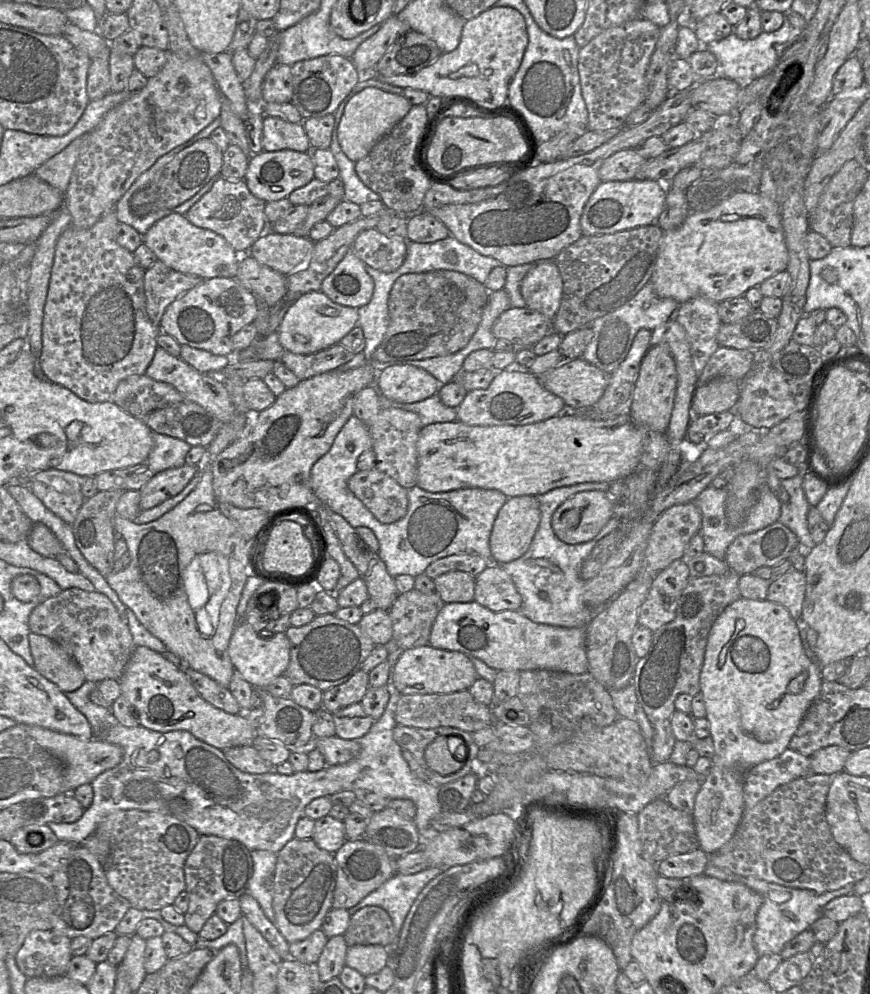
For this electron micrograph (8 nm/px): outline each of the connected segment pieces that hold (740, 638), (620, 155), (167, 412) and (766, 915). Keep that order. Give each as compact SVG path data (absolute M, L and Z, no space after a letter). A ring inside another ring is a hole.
M741 597L740 599L727 606L713 623L708 635L699 681L701 689L700 693L703 695L705 702L706 719L710 723L710 733L714 743L714 757L712 758L712 766L708 774L704 776L704 779L701 782L701 787L696 796L694 811L692 814L700 849L706 854L711 855L720 850L725 844L727 844L734 836L741 822L743 813L745 811L743 799L743 781L746 772L750 768L760 763L772 760L780 756L787 748L789 748L792 737L800 726L809 707L820 692L821 685L823 683L821 668L822 667L820 667L819 665L814 664L805 654L796 621L791 617L789 611L781 604L770 602L767 599L751 600ZM803 672L807 674L803 689L799 693L789 692L789 685L791 681L797 678Z
M623 149L602 163L599 177L601 181L632 180L645 162L646 159L640 156L635 149Z
M146 374L131 375L120 381L113 401L152 431L181 439L191 446L207 448L223 424L202 406L185 398L172 385L154 380Z
M708 862L704 874L722 881L742 883L757 892L763 898L763 903L756 915L756 932L754 945L759 958L766 954L780 954L784 946L803 931L823 917L823 908L831 900L854 894L854 884L848 884L838 890L824 893L816 893L807 889L794 889L767 882L755 877L743 877L733 873L727 873Z

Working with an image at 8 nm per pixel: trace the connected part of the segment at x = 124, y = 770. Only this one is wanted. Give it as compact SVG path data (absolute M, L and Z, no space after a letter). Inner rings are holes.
M392 630L392 639L389 642L389 644L385 645L388 648L388 658L387 661L391 667L391 671L388 677L388 682L387 682L387 689L389 692L389 701L385 707L385 710L382 714L382 716L373 722L370 730L360 739L354 739L359 741L360 746L361 746L361 752L360 754L352 759L351 761L340 764L340 765L333 765L333 766L328 766L326 765L325 768L323 768L320 771L317 772L310 772L310 771L303 771L303 772L295 772L292 775L282 775L277 773L275 770L269 772L269 773L264 773L264 774L250 774L250 773L245 773L237 769L235 766L233 766L224 756L222 750L215 748L198 738L196 738L194 735L192 735L188 731L184 730L177 730L177 731L170 731L170 732L163 732L163 735L159 735L159 740L157 741L157 750L160 753L160 756L157 761L154 763L147 765L147 760L146 760L146 755L149 751L145 751L143 749L138 751L135 751L132 756L131 756L131 766L127 767L113 767L111 769L108 769L101 774L99 774L92 782L92 787L94 791L94 797L92 804L90 805L89 808L85 809L84 814L82 817L73 822L73 823L55 823L55 822L50 822L47 823L47 825L50 827L50 829L55 833L59 841L63 842L68 842L71 844L80 844L82 845L83 841L85 838L87 838L89 835L94 833L96 831L97 825L100 823L100 821L106 817L107 815L111 814L112 812L116 810L128 810L128 809L138 809L138 810L143 810L143 811L156 811L161 814L169 815L168 809L167 809L167 801L174 798L174 797L182 797L185 800L187 800L190 803L190 810L188 811L188 814L184 816L183 821L193 827L199 834L201 835L214 835L226 839L232 839L236 840L240 843L242 843L244 846L246 846L250 851L254 850L267 850L273 853L278 853L288 841L290 841L292 838L295 837L295 828L298 823L298 821L304 816L304 809L305 807L314 799L319 798L319 797L324 797L324 796L331 796L334 793L341 792L341 791L353 791L353 792L372 792L375 794L378 794L387 800L393 800L393 799L407 799L411 800L415 806L416 806L416 816L414 818L414 822L416 824L416 827L418 829L418 832L420 834L420 837L422 839L427 838L428 836L431 835L431 831L434 829L430 828L430 821L441 812L440 809L440 803L438 799L438 793L439 793L439 787L433 784L430 784L429 782L425 782L420 780L410 769L409 765L407 764L406 760L404 759L402 755L402 749L401 747L395 742L393 738L393 730L395 726L397 725L395 721L395 711L397 707L397 703L401 697L401 693L398 691L398 689L395 687L393 683L393 668L401 655L401 650L394 642L393 642L393 630Z

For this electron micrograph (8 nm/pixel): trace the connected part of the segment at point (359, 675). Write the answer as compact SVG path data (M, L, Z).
M360 669L346 682L323 691L322 708L334 713L354 703L361 703L369 688L369 673Z

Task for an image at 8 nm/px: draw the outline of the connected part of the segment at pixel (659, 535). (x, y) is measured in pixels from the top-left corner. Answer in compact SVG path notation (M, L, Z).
M693 502L678 504L664 511L652 527L639 573L649 573L650 576L656 576L673 561L683 559L684 550L690 539L699 533L701 522L701 513Z

